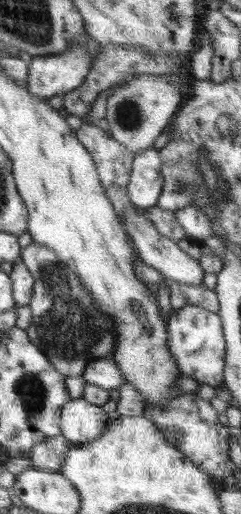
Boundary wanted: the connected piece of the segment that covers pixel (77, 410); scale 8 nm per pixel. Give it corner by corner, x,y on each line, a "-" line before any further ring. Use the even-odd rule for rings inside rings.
70,399
61,412
62,436
71,446
77,447
101,438
110,419
106,411
97,405
79,399

